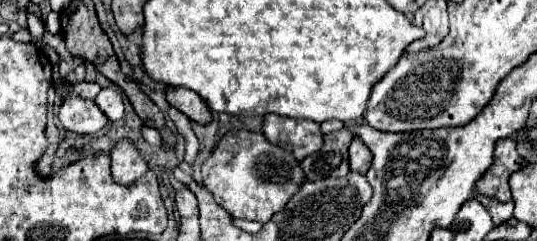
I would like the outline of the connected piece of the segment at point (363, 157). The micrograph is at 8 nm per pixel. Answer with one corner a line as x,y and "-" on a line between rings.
353,138
351,140
351,146
349,146
349,164
351,164
351,170
353,172
359,172
359,174
365,174
371,166
371,152
369,148
361,142
361,138

